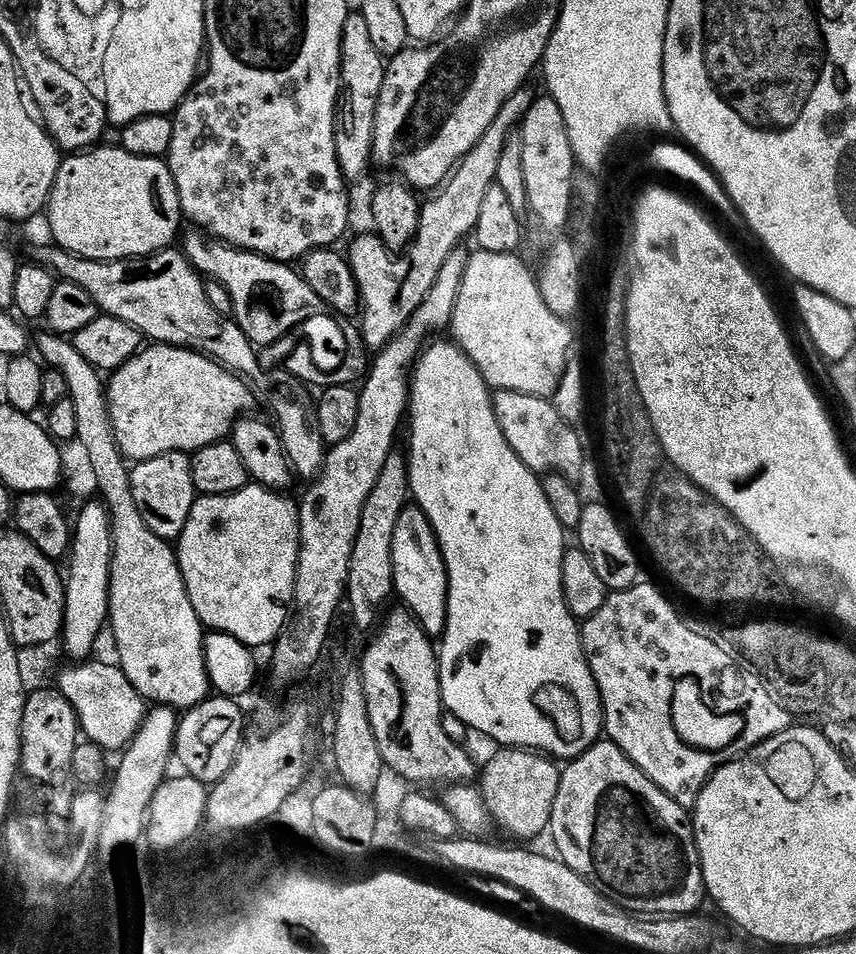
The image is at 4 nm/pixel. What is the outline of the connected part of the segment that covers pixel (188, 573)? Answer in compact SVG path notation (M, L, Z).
M249 482L236 492L217 496L197 495L190 506L186 526L175 541L176 561L186 594L205 629L225 632L249 646L271 645L290 616L296 555L300 549L300 513L283 491Z

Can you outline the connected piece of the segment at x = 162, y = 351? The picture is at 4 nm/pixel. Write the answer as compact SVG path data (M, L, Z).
M149 343L120 368L111 369L106 380L106 399L108 417L112 423L112 433L121 456L135 462L154 458L167 452L193 453L197 448L223 440L231 433L232 424L241 414L247 413L244 404L251 409L254 404L254 392L250 388L240 388L241 377L216 360L197 352L195 348L185 348L178 344Z

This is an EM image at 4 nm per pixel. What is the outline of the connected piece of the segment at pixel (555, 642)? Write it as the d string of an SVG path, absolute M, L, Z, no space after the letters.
M433 339L416 357L416 363L410 372L410 387L408 389L408 406L406 409L406 432L408 428L408 448L406 447L406 459L408 461L408 491L411 499L414 501L415 507L424 511L426 518L430 522L430 526L436 535L436 541L440 544L440 552L444 556L444 565L448 571L448 609L446 610L446 622L444 623L444 631L438 640L438 663L440 666L440 703L444 705L449 713L452 712L464 724L469 724L476 732L485 732L492 740L497 740L497 745L511 746L513 748L526 748L535 750L541 754L547 754L552 758L571 758L577 756L579 752L584 752L595 742L602 732L602 713L600 710L600 691L594 682L594 674L588 665L588 659L584 653L584 647L580 641L580 624L577 617L573 616L572 611L566 606L564 595L562 594L562 554L566 547L564 535L566 529L560 524L558 518L555 517L554 510L551 509L550 502L547 501L546 494L543 493L541 477L532 469L527 468L522 462L522 458L518 458L518 454L514 454L514 450L510 450L510 442L506 442L506 438L502 434L502 430L498 426L498 418L492 409L492 392L489 389L488 383L482 378L480 371L474 366L474 362L468 357L459 344L451 339L445 340Z

